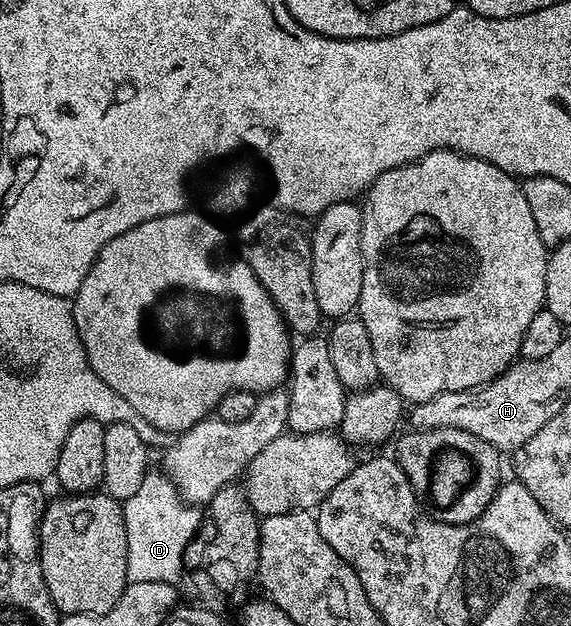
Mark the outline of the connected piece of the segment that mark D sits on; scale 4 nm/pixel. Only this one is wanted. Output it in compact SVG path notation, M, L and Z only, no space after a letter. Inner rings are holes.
M161 470L149 471L143 478L143 486L139 486L138 492L124 501L123 507L130 581L177 584L181 572L186 571L185 551L201 524L202 509L185 503L176 484Z

